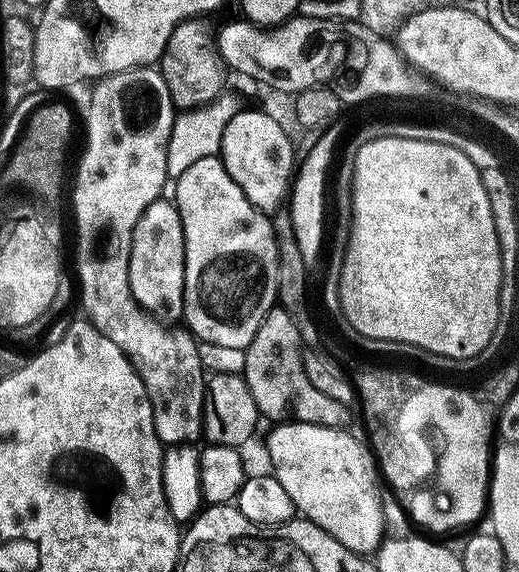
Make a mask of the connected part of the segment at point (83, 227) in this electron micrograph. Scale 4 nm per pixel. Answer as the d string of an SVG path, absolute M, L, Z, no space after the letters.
M153 66L138 67L134 71L108 75L105 79L95 82L93 87L94 92L90 95L90 112L86 115L86 152L83 153L82 160L78 163L78 176L74 179L74 211L72 207L72 219L74 215L74 223L78 226L78 236L76 236L78 257L76 262L81 266L81 276L77 286L80 288L80 299L82 295L82 307L86 310L85 318L97 331L104 333L104 337L108 337L108 341L112 341L112 345L116 345L125 353L130 364L134 366L134 372L140 377L140 381L144 381L144 389L150 398L152 417L154 418L159 441L163 445L194 443L197 440L197 435L199 438L203 434L202 400L204 398L204 368L200 361L198 343L195 336L185 326L179 325L179 327L174 327L178 325L167 325L161 318L155 317L149 311L146 311L134 299L134 293L130 288L130 246L132 245L132 237L134 236L136 225L144 213L144 209L148 209L148 205L155 203L161 196L162 186L167 177L166 158L168 157L168 149L166 146L174 128L176 108L161 70L155 69Z

